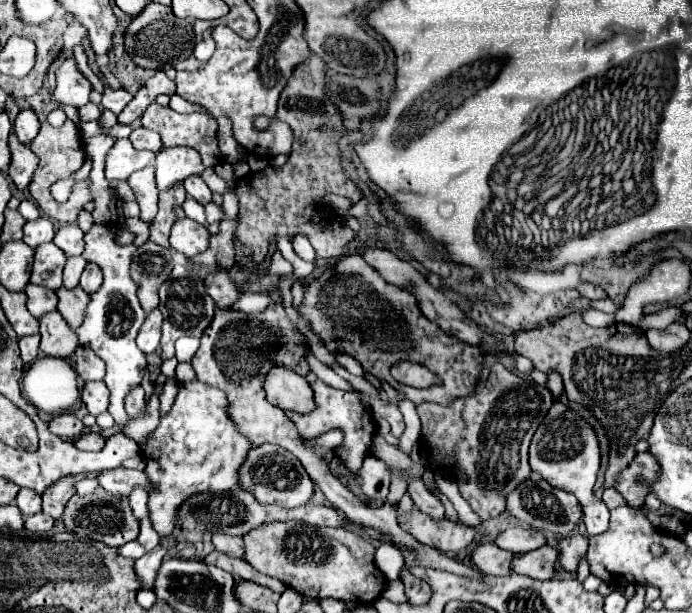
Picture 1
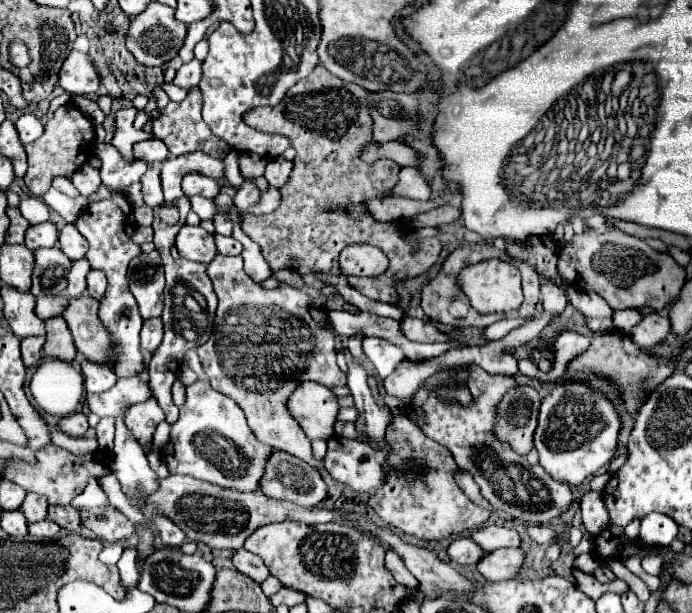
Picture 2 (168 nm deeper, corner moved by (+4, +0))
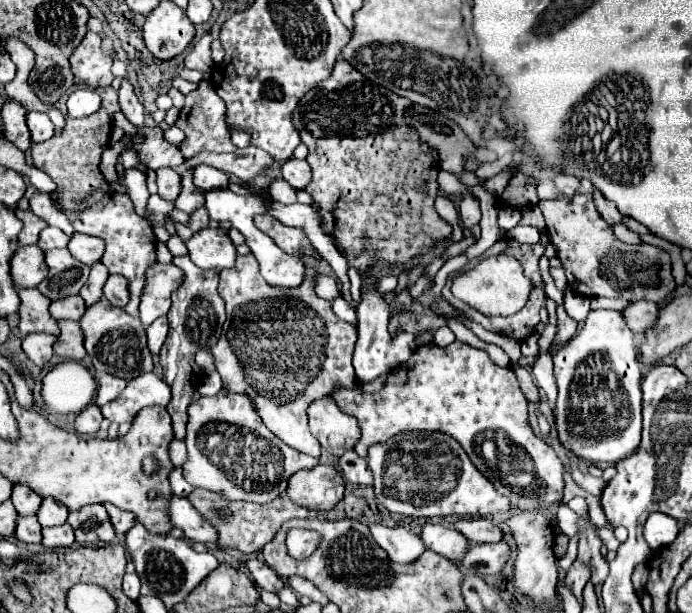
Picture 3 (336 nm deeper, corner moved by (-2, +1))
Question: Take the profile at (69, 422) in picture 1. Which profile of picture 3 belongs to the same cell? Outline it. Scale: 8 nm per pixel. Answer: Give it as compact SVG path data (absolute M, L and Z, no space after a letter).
M90 405L88 409L84 409L84 413L80 413L74 421L74 429L76 433L80 435L94 435L98 429L100 429L100 423L102 423L102 413L96 405Z

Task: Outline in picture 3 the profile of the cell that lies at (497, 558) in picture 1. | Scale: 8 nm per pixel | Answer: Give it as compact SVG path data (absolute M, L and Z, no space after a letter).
M426 523L422 527L422 533L420 533L424 545L452 561L458 561L466 549L468 549L468 541L464 535L460 535L456 529L450 529L450 527L442 527L442 525L432 525L432 523Z

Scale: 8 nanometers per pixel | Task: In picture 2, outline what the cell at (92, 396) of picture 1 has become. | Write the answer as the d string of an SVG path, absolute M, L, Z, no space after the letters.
M128 378L128 380L116 382L112 390L106 390L102 394L88 394L86 402L90 406L90 412L94 412L96 416L114 418L120 412L126 412L130 404L144 402L150 396L152 396L150 386L146 382L142 382L140 378Z

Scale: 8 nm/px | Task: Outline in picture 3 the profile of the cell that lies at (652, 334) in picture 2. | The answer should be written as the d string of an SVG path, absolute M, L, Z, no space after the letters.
M634 301L628 307L624 307L620 313L622 313L628 329L632 329L632 333L640 335L656 321L658 305L652 301Z

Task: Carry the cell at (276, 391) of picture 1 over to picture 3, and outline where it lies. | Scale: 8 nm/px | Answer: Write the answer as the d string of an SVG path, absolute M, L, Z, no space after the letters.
M322 397L308 407L310 431L320 441L320 445L336 455L342 457L346 451L356 447L360 439L358 421L338 409L332 397Z

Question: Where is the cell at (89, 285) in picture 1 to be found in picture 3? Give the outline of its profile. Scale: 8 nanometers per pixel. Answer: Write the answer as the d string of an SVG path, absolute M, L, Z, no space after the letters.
M110 275L106 285L104 285L104 297L114 305L114 307L126 307L130 301L130 293L128 293L128 281L124 281L124 277L120 275Z

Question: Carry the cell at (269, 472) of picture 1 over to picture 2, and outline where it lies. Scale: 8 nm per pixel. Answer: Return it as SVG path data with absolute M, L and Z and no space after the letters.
M276 450L266 460L266 470L258 490L274 500L288 500L312 508L326 498L328 488L320 472L310 464L288 452Z

